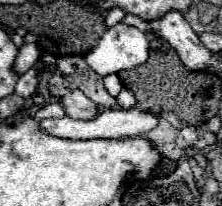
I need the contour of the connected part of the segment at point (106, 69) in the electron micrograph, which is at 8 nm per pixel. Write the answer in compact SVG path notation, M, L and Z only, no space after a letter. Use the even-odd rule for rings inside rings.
M122 22L107 29L98 41L97 46L85 54L87 64L99 76L117 74L121 70L135 68L135 66L143 64L147 58L149 58L147 36L141 30ZM103 46L109 50L97 50Z

